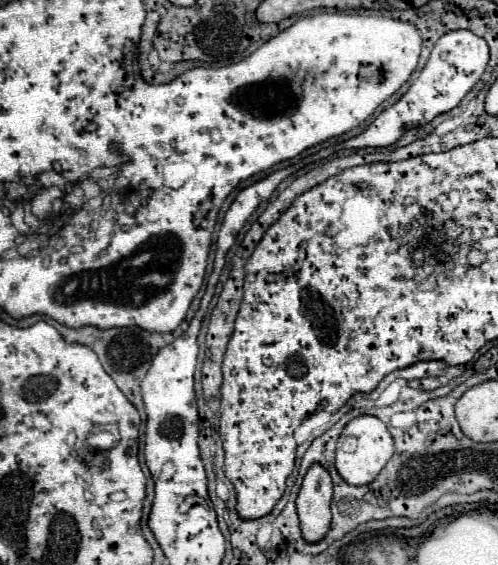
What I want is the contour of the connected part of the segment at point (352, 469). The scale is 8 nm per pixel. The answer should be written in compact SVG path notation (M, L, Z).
M358 416L354 420L350 420L336 444L336 468L338 474L352 486L364 486L370 484L378 472L386 466L386 462L392 458L394 454L394 440L386 428L386 424L382 420L378 420L376 416Z

